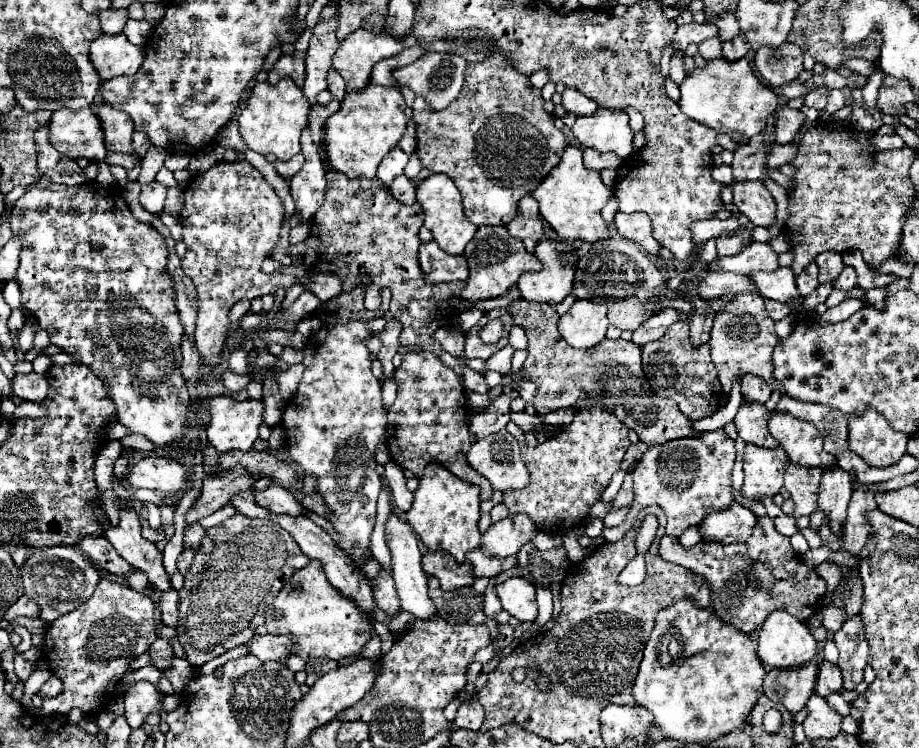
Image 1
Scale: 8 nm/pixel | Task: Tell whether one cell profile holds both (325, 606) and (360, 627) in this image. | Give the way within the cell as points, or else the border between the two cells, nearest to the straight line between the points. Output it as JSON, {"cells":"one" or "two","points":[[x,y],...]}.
{"cells":"one","points":[[355,624]]}

